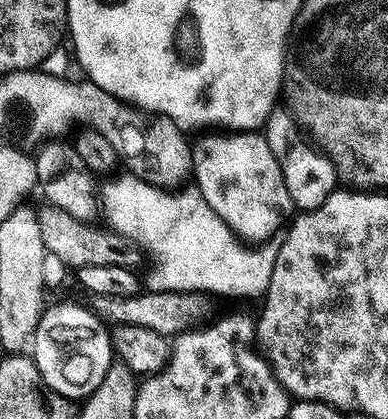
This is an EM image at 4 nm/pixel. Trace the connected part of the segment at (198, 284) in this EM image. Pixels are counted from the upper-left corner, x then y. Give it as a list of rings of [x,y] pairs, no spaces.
[[[133,176],[125,177],[115,177],[110,180],[115,182],[103,185],[100,200],[110,216],[109,225],[119,235],[131,238],[150,257],[151,291],[220,294],[224,298],[261,299],[265,295],[272,284],[276,256],[280,256],[281,237],[255,246],[245,244],[208,208],[197,189],[171,192]]]

